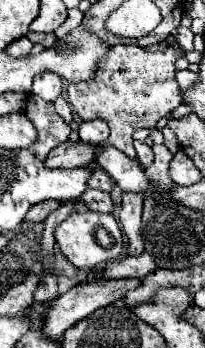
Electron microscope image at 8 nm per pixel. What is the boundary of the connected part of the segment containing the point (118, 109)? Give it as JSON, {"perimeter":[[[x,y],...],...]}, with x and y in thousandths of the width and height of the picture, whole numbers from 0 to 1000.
{"perimeter":[[[873,126],[805,138],[805,149],[717,149],[688,132],[551,132],[522,172],[483,184],[493,195],[444,230],[337,241],[327,287],[395,345],[512,345],[541,368],[532,414],[659,454],[649,379],[688,368],[756,368],[785,339],[883,305],[854,178],[893,155],[902,144]]]}

